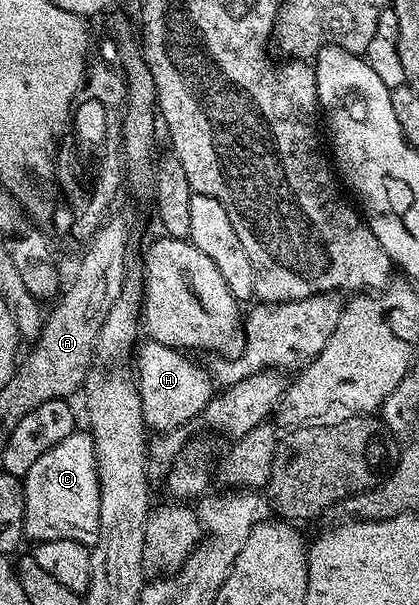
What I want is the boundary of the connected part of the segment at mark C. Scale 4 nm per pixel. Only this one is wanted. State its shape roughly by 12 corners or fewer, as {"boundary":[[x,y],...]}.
{"boundary":[[88,431],[23,477],[25,536],[96,544],[101,483]]}

